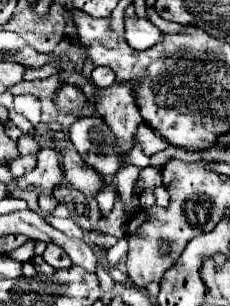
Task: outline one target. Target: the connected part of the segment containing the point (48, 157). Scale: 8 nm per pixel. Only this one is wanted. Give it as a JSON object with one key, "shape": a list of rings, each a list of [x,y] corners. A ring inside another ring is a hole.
{"shape":[[[40,150],[38,152],[38,164],[32,172],[20,176],[16,180],[16,186],[20,190],[28,190],[34,186],[40,194],[52,196],[56,188],[62,184],[62,170],[60,170],[60,154],[56,150]]]}

